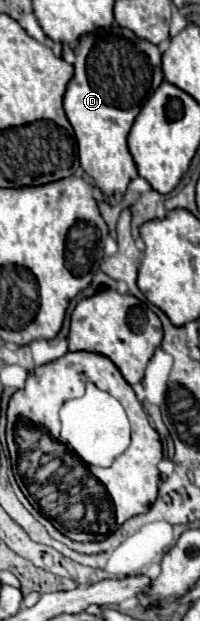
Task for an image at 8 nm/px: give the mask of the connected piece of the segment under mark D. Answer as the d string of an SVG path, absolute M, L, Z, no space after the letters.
M119 25L109 29L95 29L93 33L87 33L79 37L79 43L75 47L75 73L71 81L67 83L67 91L63 97L65 113L69 123L73 125L77 149L79 149L79 161L85 173L93 179L93 183L107 195L113 195L117 191L125 191L127 183L137 177L135 161L127 149L127 133L139 115L143 103L153 95L153 91L163 81L161 71L161 53L157 45L137 37L133 31L123 29Z

